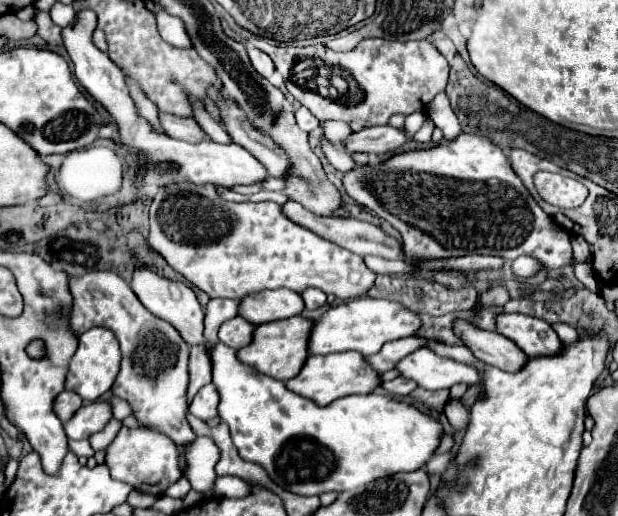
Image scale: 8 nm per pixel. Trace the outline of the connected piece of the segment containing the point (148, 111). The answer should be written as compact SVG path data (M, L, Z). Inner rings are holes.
M125 79L125 81L127 81L127 87L129 87L129 93L131 93L131 97L133 97L133 101L135 101L137 109L139 109L139 115L143 115L157 131L161 131L159 121L157 121L157 105L151 103L151 101L141 93L141 89L137 87L137 83L133 83L131 79Z

